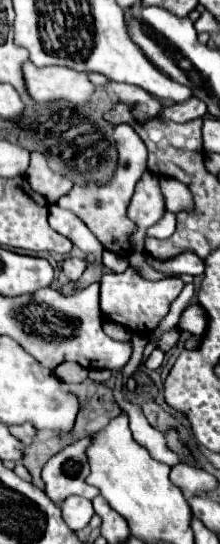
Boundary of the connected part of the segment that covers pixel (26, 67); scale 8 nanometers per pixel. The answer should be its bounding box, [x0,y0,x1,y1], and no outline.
[21,62,93,106]

